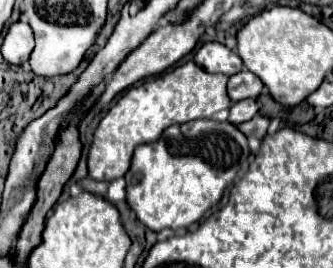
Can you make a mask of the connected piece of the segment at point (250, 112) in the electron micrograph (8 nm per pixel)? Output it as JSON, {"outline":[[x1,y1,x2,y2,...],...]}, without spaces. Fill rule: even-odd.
{"outline":[[253,98,235,102,235,104,229,108,229,122,237,126,237,124,241,124,241,122,251,120,257,112,259,112,259,104,257,104,257,100,253,100]]}

